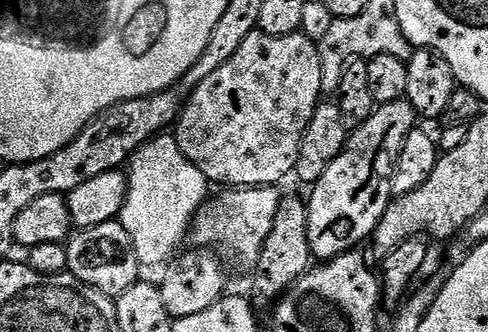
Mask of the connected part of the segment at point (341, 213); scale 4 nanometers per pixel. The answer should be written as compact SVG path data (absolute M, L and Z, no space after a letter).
M407 99L393 104L382 104L376 113L364 125L355 129L349 135L348 144L344 152L334 162L330 162L330 170L318 178L316 184L311 185L312 197L307 197L308 205L308 237L310 250L317 261L332 260L344 252L350 252L361 247L363 240L367 241L375 232L382 214L388 209L394 197L392 194L392 175L398 162L398 154L406 142L406 138L417 127L416 111L408 105Z

